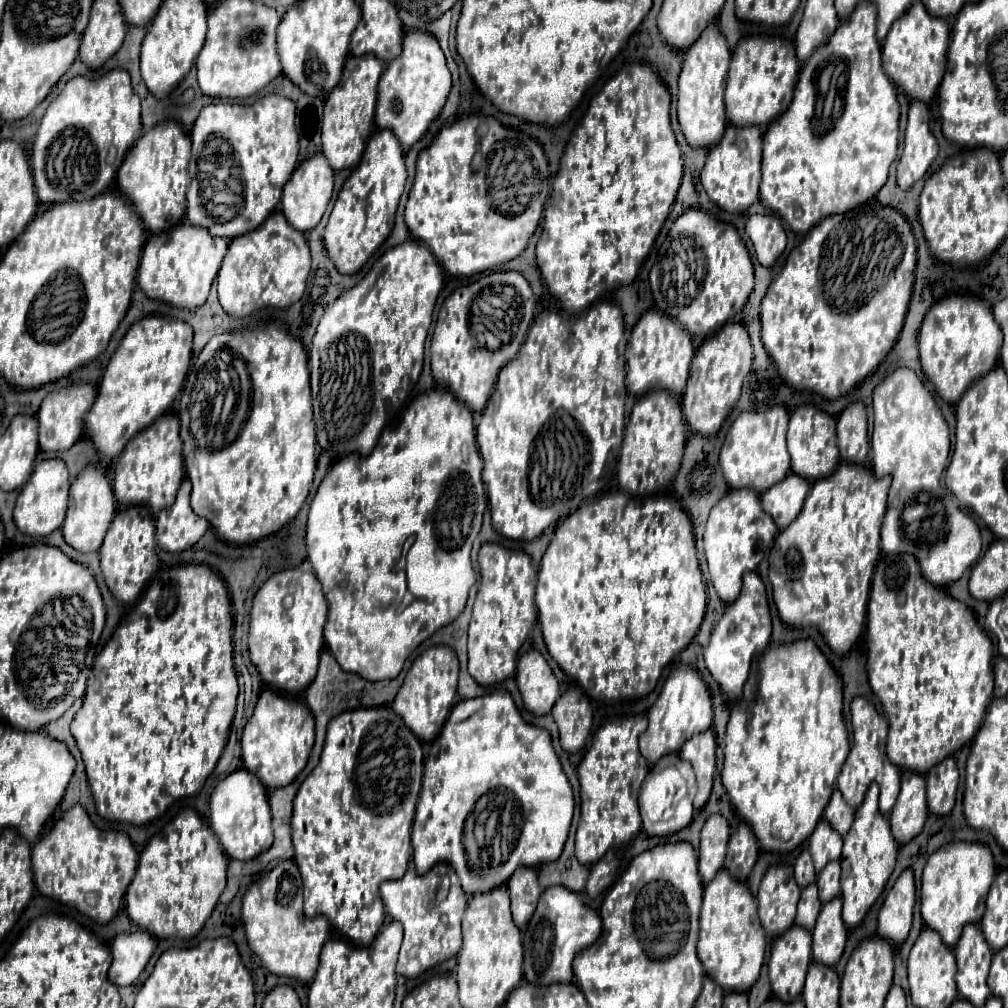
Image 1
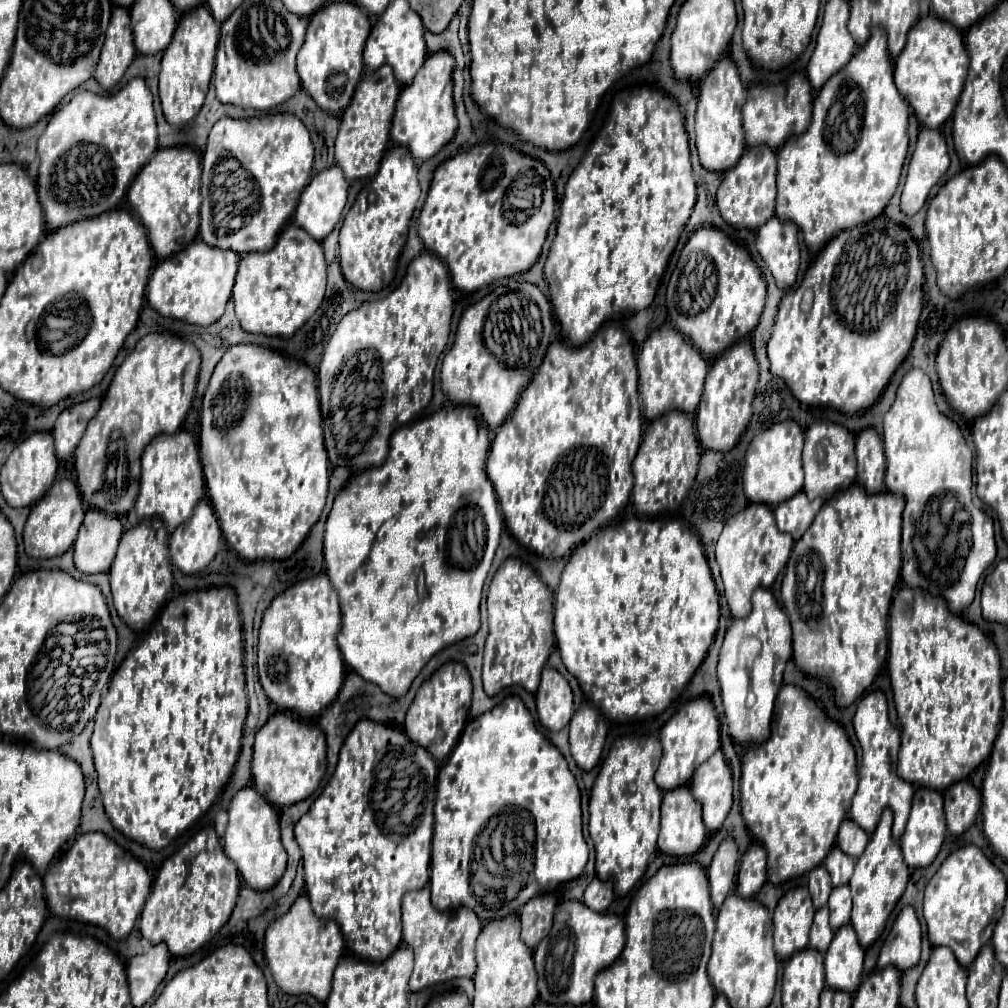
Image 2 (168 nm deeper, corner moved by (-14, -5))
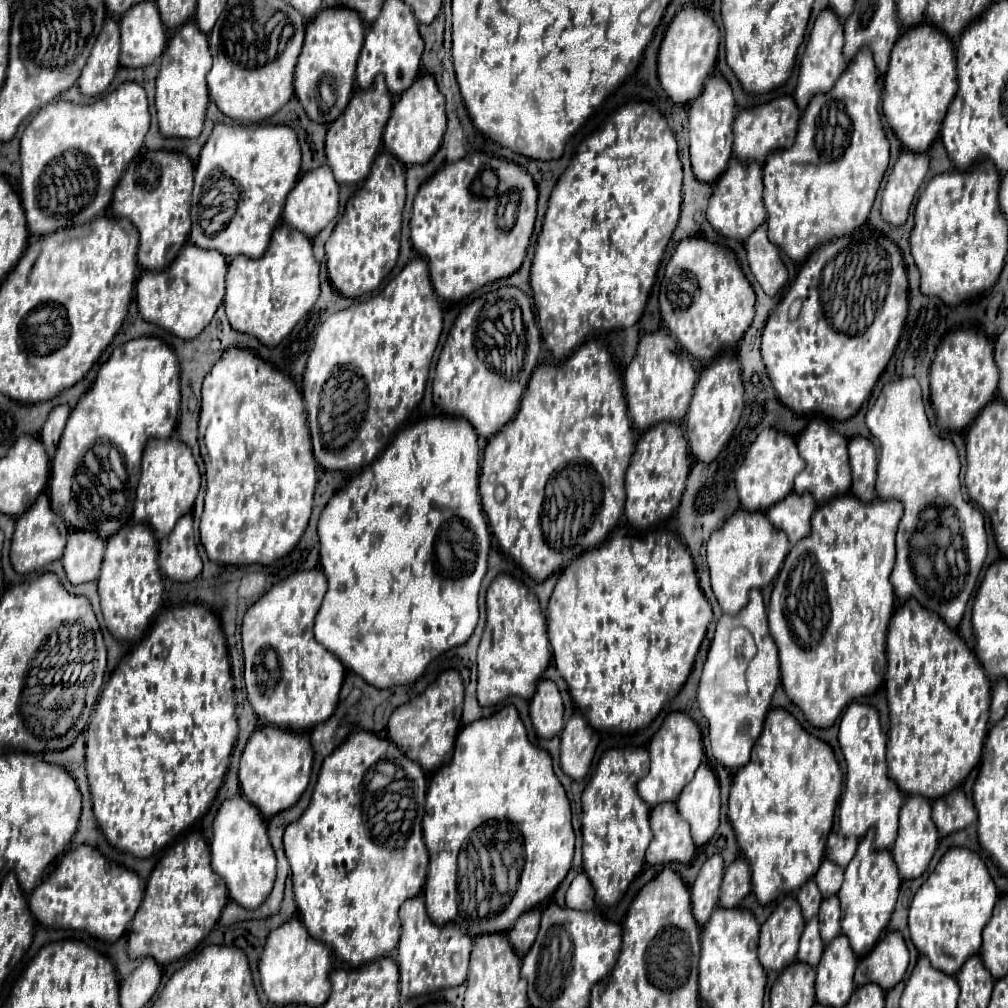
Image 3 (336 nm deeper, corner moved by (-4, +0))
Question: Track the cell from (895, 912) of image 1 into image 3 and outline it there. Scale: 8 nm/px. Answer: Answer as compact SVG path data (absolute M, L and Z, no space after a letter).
M890 931L876 943L876 949L868 957L862 957L854 975L856 985L876 983L882 991L890 991L904 979L908 969L908 949L900 933Z

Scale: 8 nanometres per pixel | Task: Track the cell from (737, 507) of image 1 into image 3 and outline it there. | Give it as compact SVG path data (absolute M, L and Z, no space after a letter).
M738 509L720 529L712 533L706 543L710 585L718 599L722 613L738 613L748 605L748 591L762 589L774 581L786 555L790 551L788 537L772 529L764 513L744 513Z

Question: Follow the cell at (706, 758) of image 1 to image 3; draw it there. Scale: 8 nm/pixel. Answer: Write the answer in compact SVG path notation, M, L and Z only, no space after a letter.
M702 763L694 779L676 801L680 817L690 825L692 841L702 847L716 833L720 822L720 787L712 769Z

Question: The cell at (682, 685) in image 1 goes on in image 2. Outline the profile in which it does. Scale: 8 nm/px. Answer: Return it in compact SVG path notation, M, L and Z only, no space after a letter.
M696 696L682 704L678 712L662 726L660 742L664 754L654 776L658 786L662 790L670 790L670 786L678 786L678 782L690 782L694 770L720 748L720 720L712 700L708 696Z

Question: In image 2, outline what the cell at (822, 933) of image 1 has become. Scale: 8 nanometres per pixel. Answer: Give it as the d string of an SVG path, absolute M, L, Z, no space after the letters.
M852 924L838 928L824 954L826 984L836 990L854 992L860 986L862 964L864 948L860 946Z

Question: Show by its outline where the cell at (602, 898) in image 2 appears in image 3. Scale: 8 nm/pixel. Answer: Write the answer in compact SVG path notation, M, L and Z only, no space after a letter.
M578 873L576 879L572 881L572 885L566 893L566 907L576 909L576 911L592 911L596 907L594 889L592 889L586 873Z

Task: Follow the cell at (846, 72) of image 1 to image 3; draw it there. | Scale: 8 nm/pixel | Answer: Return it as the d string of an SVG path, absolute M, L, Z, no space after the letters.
M862 49L834 89L816 95L804 109L792 149L768 155L764 163L768 239L792 261L802 263L826 241L844 237L866 221L890 157L878 103L874 59L870 49Z

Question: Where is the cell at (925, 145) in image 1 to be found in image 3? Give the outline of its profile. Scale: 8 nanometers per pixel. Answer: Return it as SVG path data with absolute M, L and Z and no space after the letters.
M902 151L896 165L888 175L888 183L882 193L880 215L886 223L900 227L908 219L908 211L914 203L920 183L928 171L928 155Z

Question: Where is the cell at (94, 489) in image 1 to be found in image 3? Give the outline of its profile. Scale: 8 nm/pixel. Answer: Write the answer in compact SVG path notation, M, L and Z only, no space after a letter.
M70 533L62 565L72 585L96 581L100 575L106 541L96 533Z

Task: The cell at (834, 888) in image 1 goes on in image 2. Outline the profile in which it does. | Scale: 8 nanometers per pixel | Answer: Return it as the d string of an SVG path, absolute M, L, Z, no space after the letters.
M846 884L836 886L830 894L828 906L830 906L830 926L832 926L832 930L838 930L838 926L844 926L846 922L850 922L850 910L852 910L850 888Z

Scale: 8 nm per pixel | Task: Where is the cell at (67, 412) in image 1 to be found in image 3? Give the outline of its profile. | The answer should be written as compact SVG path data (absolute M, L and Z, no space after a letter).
M68 405L54 407L52 413L48 415L42 431L40 431L40 439L42 439L44 449L46 449L46 453L48 453L50 459L56 453L56 447L58 447L58 441L62 437L62 431L64 431L64 425L68 421L68 415L70 415L70 407Z

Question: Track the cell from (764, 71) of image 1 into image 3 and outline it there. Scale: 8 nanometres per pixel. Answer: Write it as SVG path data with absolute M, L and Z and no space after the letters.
M778 97L756 109L744 109L734 121L734 155L742 161L764 163L768 153L790 149L796 139L800 109L792 97Z

